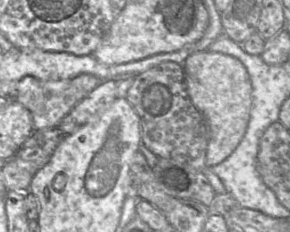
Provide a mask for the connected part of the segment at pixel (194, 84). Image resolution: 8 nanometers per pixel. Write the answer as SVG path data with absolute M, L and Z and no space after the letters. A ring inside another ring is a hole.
M208 50L190 54L183 66L188 95L208 126L206 166L218 165L232 154L245 134L252 104L249 74L238 58Z

